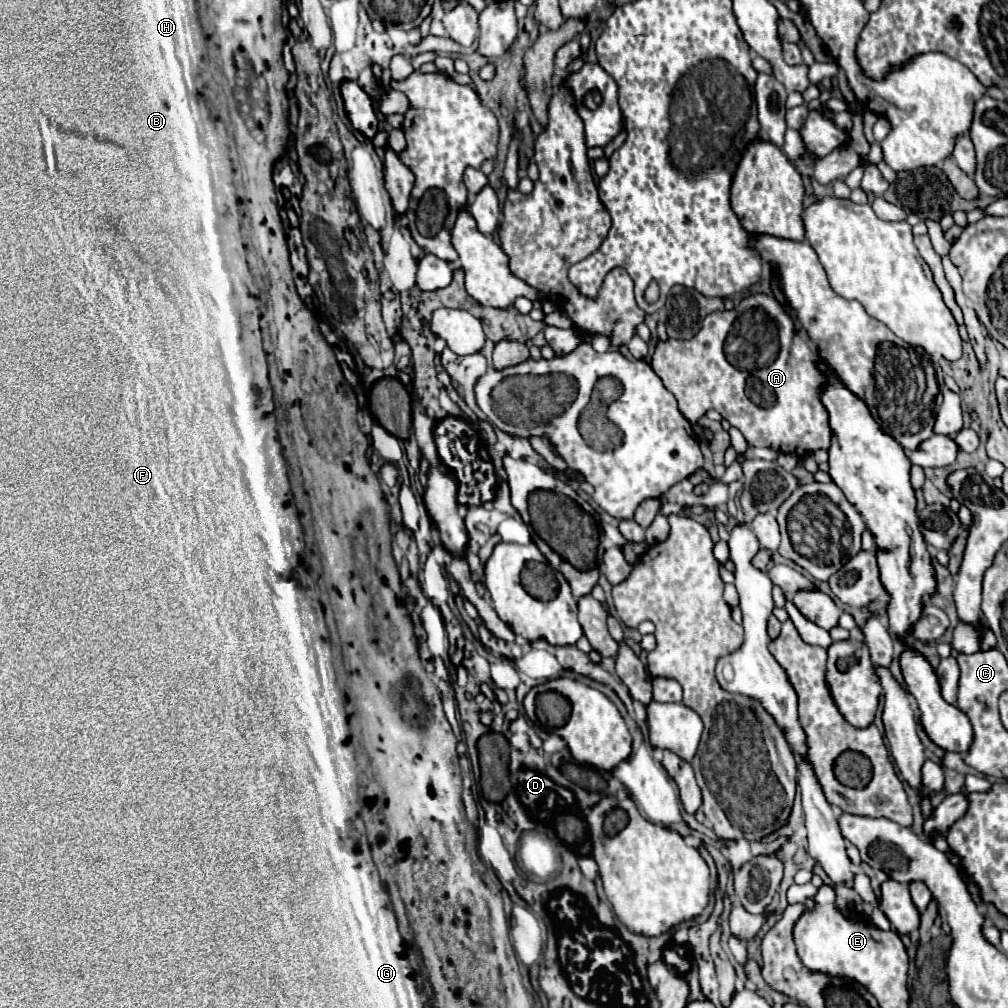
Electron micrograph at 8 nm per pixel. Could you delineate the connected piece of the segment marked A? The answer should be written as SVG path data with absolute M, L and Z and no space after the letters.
M751 294L733 310L713 312L703 320L701 330L691 340L657 340L651 368L675 396L681 414L695 424L707 410L717 410L731 426L739 428L749 446L771 448L775 452L809 456L813 450L829 450L829 414L821 402L823 386L829 376L817 368L817 352L811 348L803 330L785 312L785 306L769 294Z

